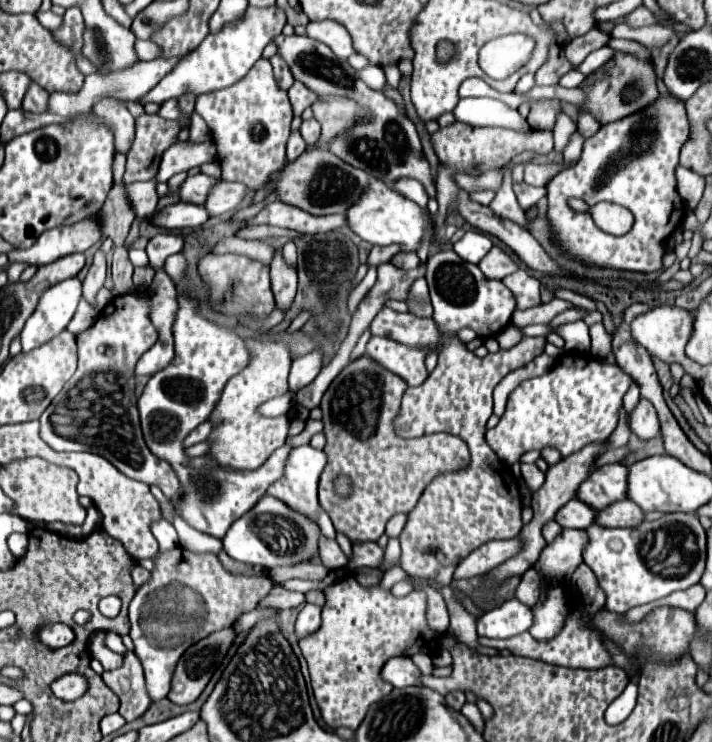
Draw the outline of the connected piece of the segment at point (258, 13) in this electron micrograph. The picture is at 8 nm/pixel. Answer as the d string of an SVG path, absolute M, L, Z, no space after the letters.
M272 5L270 9L250 9L248 7L246 13L242 15L242 21L224 25L224 29L220 29L218 33L208 33L208 37L198 45L198 49L194 49L186 59L182 59L174 71L170 71L152 91L148 91L140 99L140 103L142 105L146 105L150 101L164 103L164 101L168 101L172 97L180 97L184 93L202 95L208 91L216 91L216 89L234 85L252 69L252 65L262 57L264 47L276 35L282 33L284 25L286 25L286 13L278 5Z

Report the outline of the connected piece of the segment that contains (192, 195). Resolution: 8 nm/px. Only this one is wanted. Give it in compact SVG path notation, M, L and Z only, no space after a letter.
M192 175L192 177L188 177L182 185L180 185L180 189L178 189L178 197L180 197L180 201L184 201L184 203L196 203L196 205L202 205L204 203L204 199L206 199L206 195L208 195L208 191L210 191L210 187L212 185L216 185L218 181L216 179L212 179L212 177L208 177L208 175Z

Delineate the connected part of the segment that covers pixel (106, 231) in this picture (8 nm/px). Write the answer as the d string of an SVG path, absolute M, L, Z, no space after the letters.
M112 187L104 207L100 209L98 217L102 217L102 235L110 237L114 245L124 245L124 237L130 231L130 225L134 221L134 213L130 209L130 203L124 195L124 187Z

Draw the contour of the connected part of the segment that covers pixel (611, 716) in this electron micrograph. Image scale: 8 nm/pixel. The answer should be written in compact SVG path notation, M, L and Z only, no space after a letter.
M629 682L628 687L624 689L624 693L618 697L618 699L614 699L612 703L610 703L610 707L606 709L606 723L608 725L618 725L618 723L622 723L630 713L632 713L632 709L634 709L634 705L636 705L638 697L638 686L633 682Z

